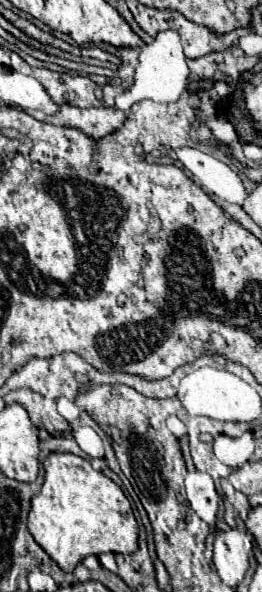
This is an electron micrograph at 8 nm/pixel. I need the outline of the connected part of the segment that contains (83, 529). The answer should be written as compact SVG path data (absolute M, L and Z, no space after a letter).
M54 452L42 464L46 478L42 490L32 498L28 530L64 572L72 572L90 554L136 552L138 524L118 484L94 470L88 460L74 454Z

